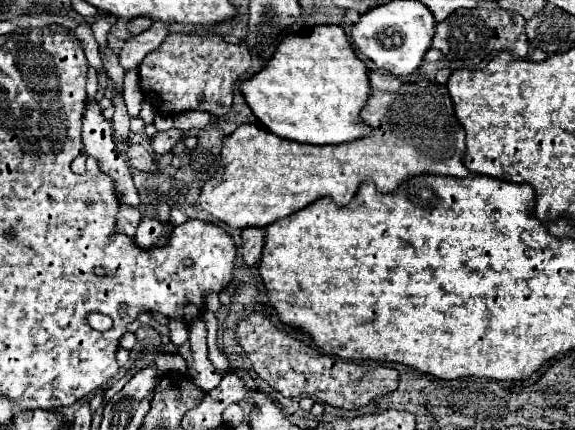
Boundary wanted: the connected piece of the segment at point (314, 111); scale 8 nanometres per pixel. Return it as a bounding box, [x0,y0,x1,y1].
[239,25,371,145]

